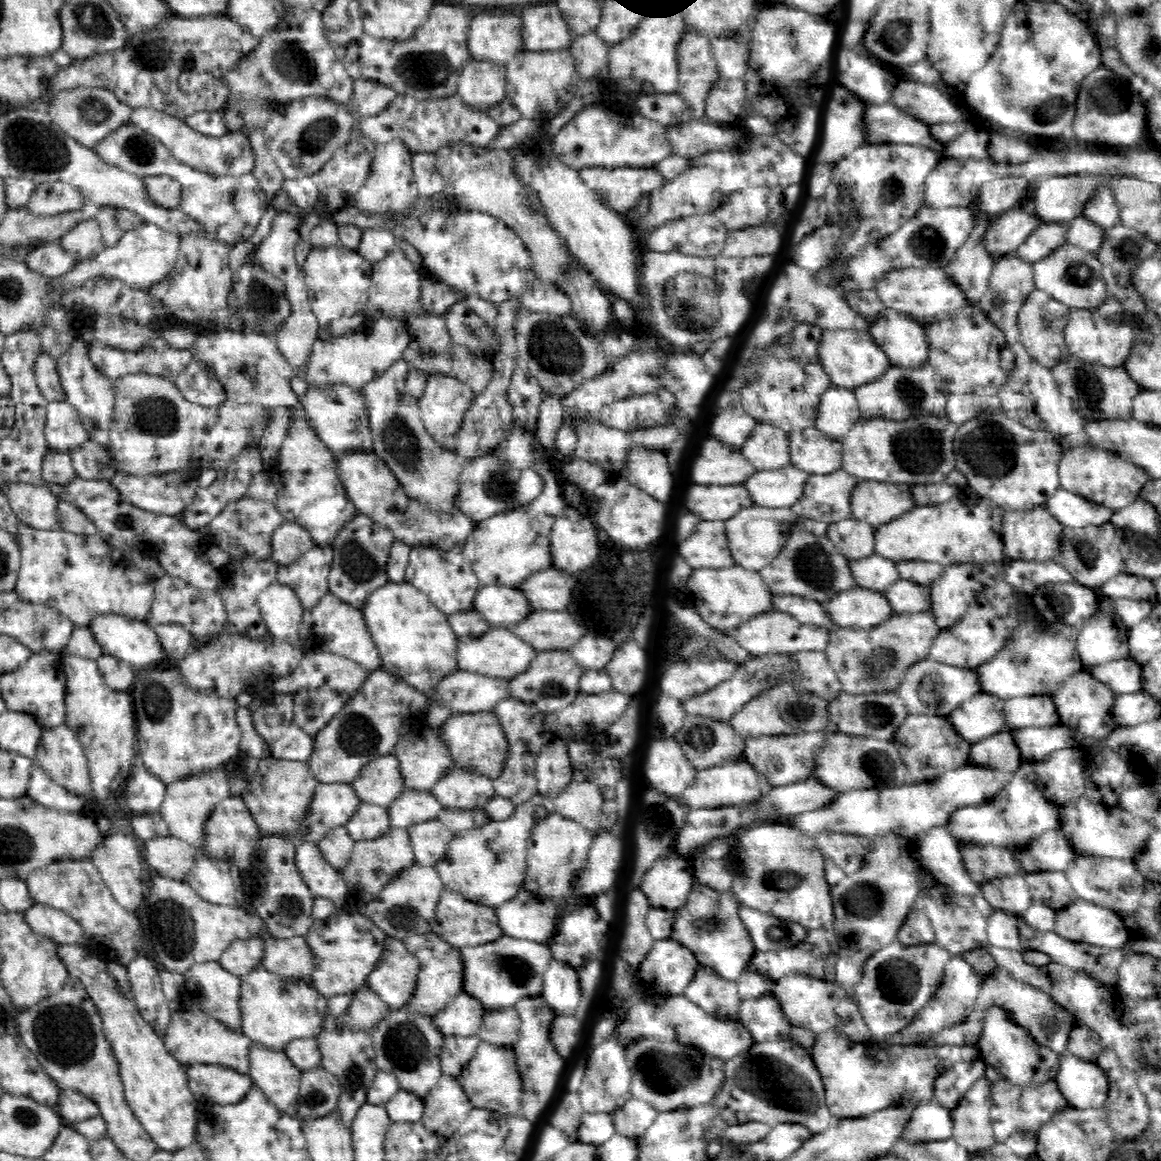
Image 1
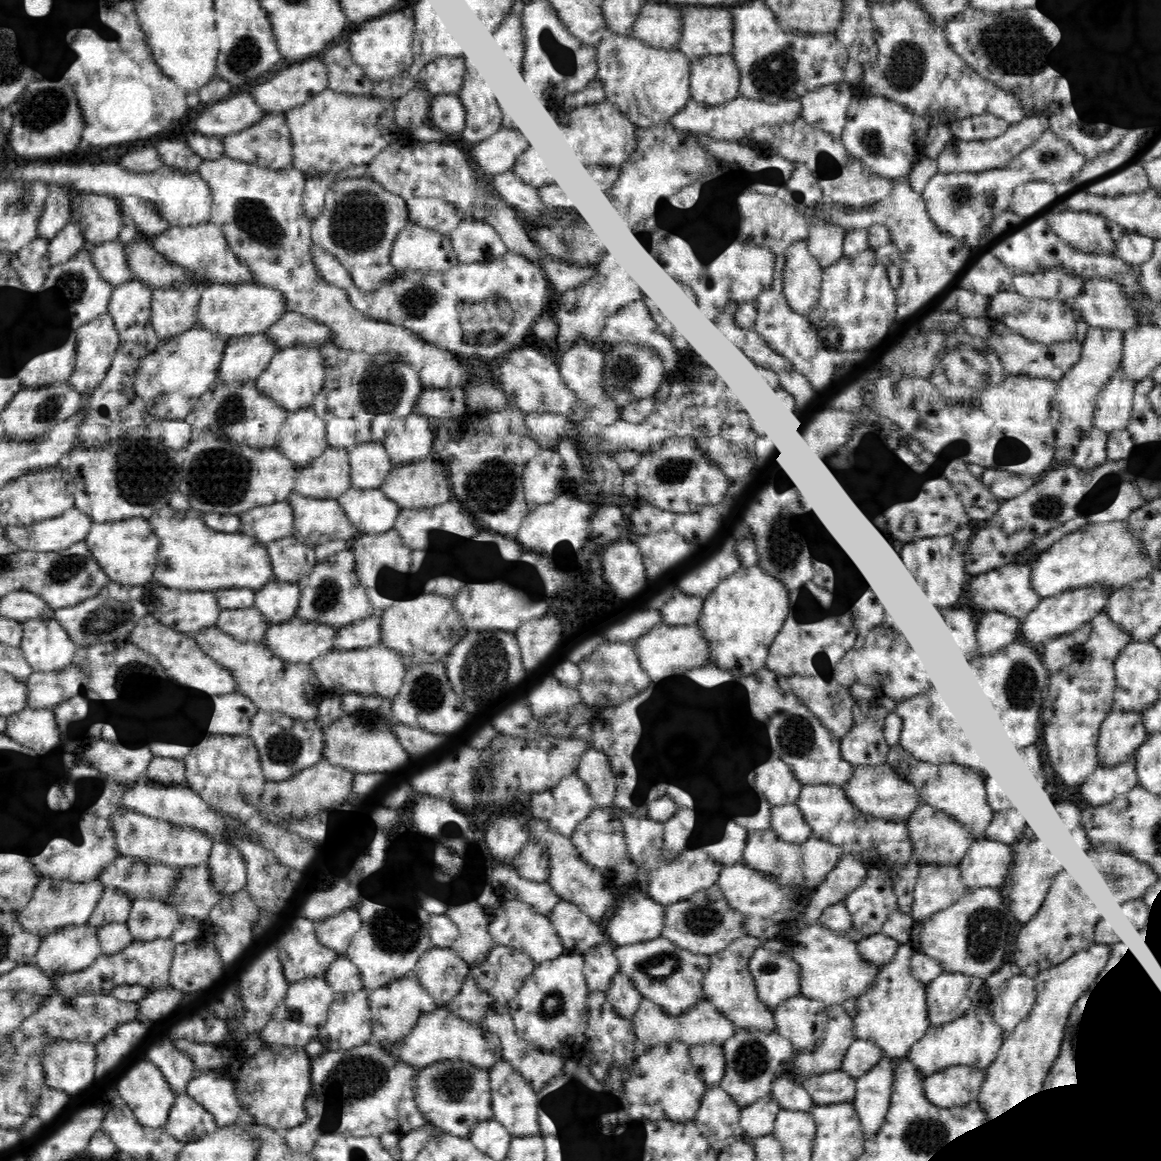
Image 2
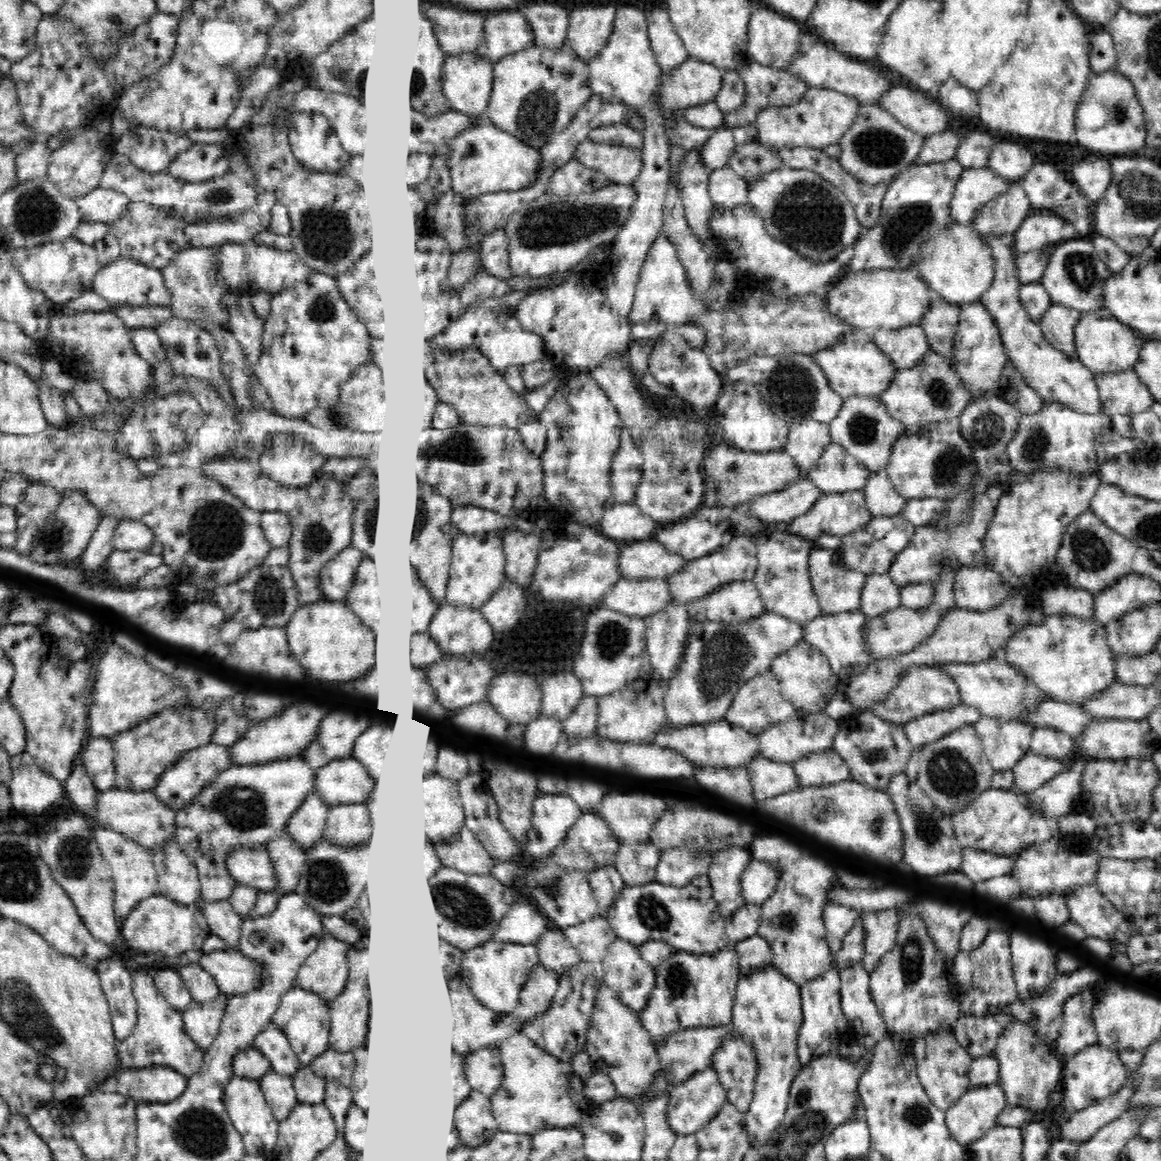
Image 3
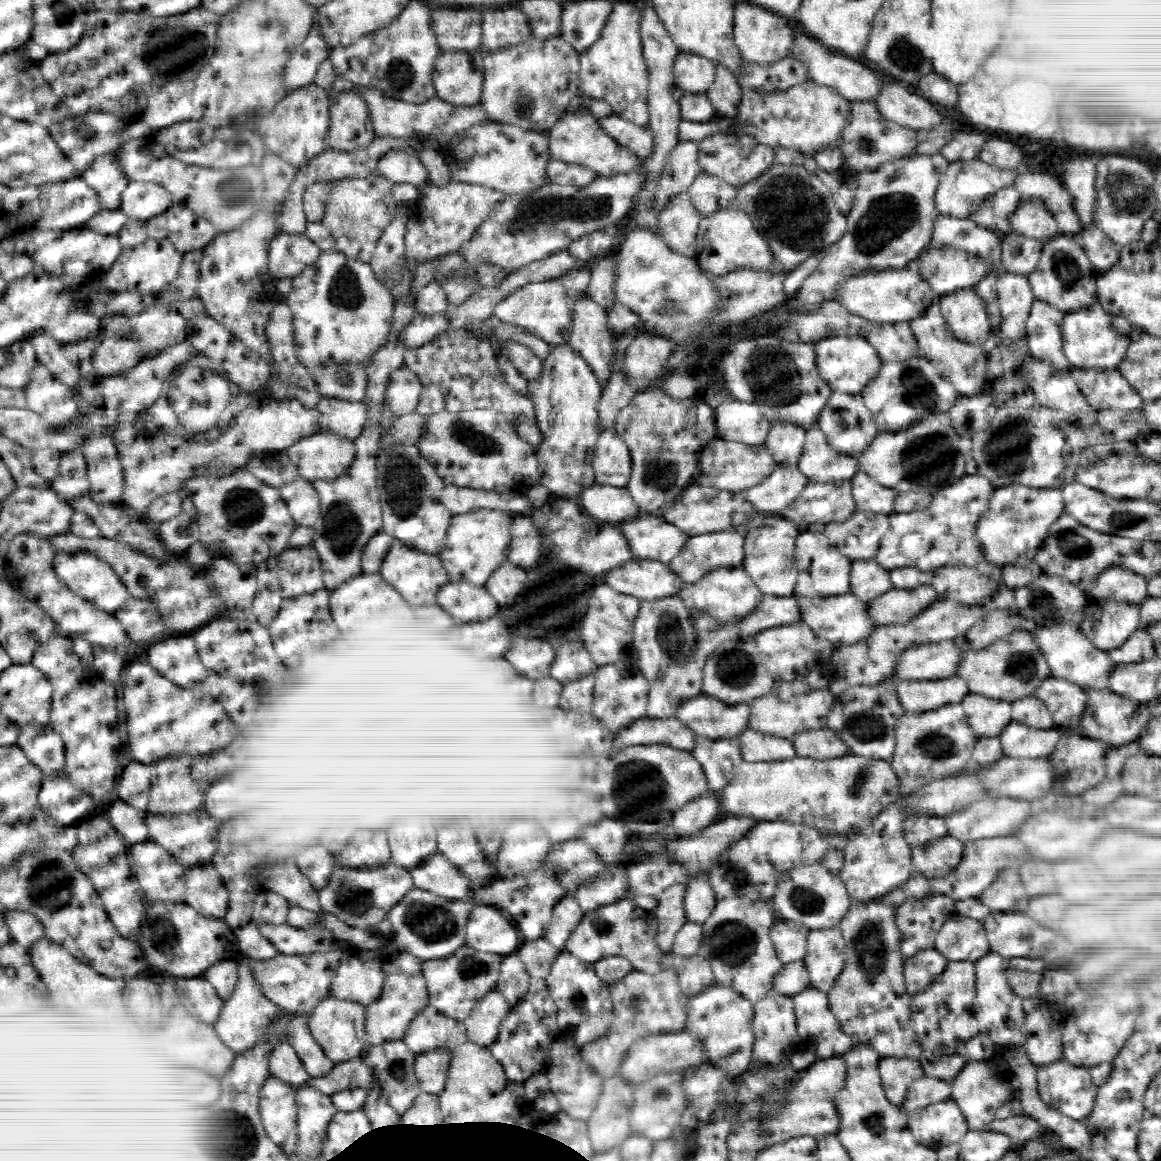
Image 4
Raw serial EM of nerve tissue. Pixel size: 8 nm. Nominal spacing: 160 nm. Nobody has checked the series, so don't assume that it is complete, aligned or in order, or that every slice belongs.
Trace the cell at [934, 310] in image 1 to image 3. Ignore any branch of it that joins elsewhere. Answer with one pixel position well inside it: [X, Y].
[890, 299]

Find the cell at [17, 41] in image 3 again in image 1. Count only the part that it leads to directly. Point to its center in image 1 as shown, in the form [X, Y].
[90, 26]

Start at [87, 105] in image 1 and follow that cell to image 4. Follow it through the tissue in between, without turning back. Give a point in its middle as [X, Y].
[81, 138]

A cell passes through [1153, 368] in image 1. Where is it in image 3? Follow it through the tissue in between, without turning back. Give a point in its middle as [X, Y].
[1160, 367]

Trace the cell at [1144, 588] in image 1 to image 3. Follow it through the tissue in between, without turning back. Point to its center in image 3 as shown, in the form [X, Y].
[1134, 591]

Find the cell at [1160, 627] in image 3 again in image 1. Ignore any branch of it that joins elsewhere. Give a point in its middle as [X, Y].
[1105, 639]

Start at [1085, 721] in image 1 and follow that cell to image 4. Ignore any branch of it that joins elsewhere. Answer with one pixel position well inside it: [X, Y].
[1066, 701]

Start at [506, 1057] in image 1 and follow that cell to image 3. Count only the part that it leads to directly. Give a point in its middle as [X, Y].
[539, 1093]

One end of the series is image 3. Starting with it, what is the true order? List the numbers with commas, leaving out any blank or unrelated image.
3, 4, 2, 1

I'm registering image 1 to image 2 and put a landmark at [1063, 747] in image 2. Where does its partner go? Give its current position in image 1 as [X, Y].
[109, 764]

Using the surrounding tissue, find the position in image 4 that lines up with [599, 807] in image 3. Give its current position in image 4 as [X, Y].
[562, 837]

